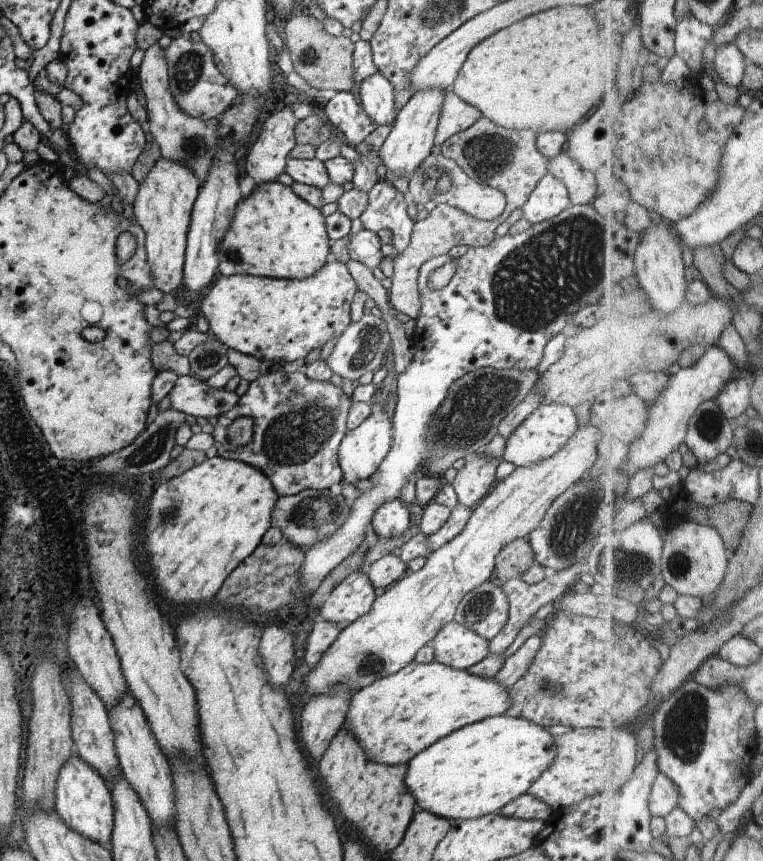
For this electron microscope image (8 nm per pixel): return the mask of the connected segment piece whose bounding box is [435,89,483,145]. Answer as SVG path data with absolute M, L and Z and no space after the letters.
M451 89L446 92L446 100L442 106L442 116L437 126L435 144L442 144L453 134L466 130L482 118L482 112L460 100Z

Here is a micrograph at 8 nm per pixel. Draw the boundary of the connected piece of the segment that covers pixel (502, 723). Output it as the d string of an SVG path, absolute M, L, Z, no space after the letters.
M500 715L459 728L422 750L408 762L406 788L416 798L418 809L450 820L480 818L498 813L506 804L516 800L528 789L552 762L556 754L555 736L545 727L526 718Z

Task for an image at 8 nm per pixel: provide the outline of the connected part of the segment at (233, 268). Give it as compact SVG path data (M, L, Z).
M278 181L264 182L260 186L255 186L250 196L236 206L230 228L226 230L226 236L219 245L218 270L219 274L226 276L246 274L302 280L314 276L329 261L331 245L332 241L325 227L325 217L319 208L302 200L291 186Z

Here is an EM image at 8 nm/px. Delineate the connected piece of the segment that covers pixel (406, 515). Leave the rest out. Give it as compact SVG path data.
M396 498L374 512L371 524L378 537L397 538L410 528L411 521L409 506Z

